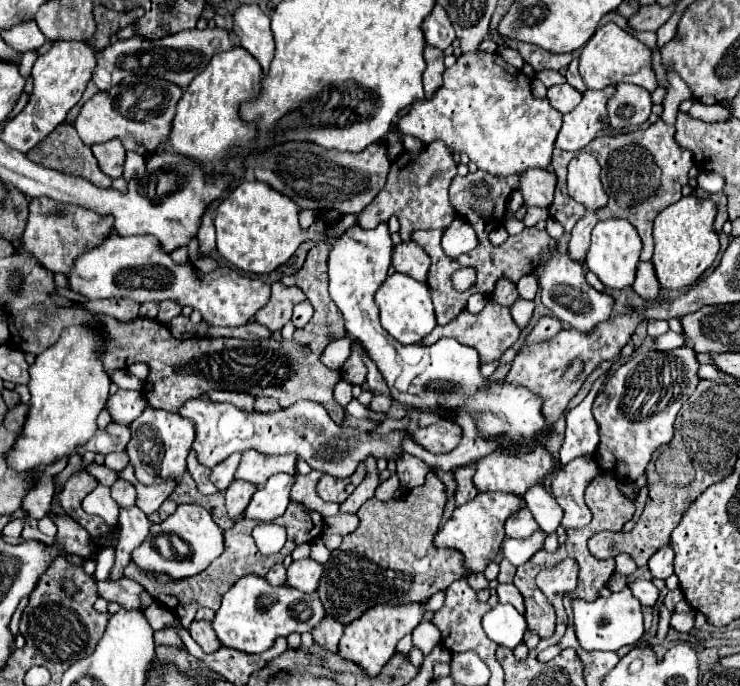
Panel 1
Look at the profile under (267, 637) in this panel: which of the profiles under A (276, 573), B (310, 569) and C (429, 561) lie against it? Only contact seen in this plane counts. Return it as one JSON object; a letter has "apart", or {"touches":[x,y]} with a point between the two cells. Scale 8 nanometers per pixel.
{"A":{"touches":[272,583]},"B":{"touches":[299,589]},"C":{"touches":[321,602]}}

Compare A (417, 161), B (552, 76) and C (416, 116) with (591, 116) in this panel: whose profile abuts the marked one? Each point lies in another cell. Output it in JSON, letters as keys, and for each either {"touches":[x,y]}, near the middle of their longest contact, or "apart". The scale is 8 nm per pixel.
{"A":"apart","B":"apart","C":{"touches":[558,130]}}

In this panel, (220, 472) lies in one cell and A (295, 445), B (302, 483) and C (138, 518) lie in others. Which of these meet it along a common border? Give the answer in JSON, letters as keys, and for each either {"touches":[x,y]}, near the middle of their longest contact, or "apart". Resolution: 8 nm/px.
{"A":{"touches":[225,458]},"B":"apart","C":"apart"}

